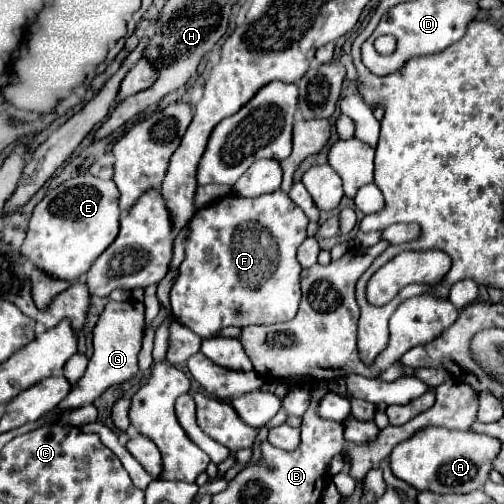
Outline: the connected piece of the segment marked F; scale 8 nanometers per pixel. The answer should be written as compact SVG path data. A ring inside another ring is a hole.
M280 189L262 197L244 199L226 195L208 207L202 207L190 219L190 235L186 241L186 257L180 265L180 275L170 291L174 319L202 339L216 335L224 327L272 325L292 321L300 305L300 271L296 249L306 239L308 217Z

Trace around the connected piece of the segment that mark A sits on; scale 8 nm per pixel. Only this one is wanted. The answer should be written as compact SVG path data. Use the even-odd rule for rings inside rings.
M426 427L418 431L416 435L410 437L410 441L402 441L396 445L390 453L390 469L392 473L412 485L418 493L422 491L432 491L432 493L470 493L476 489L482 489L482 485L488 481L488 473L492 469L492 459L500 451L500 441L482 435L482 433L472 433L472 431L450 431L444 427Z

